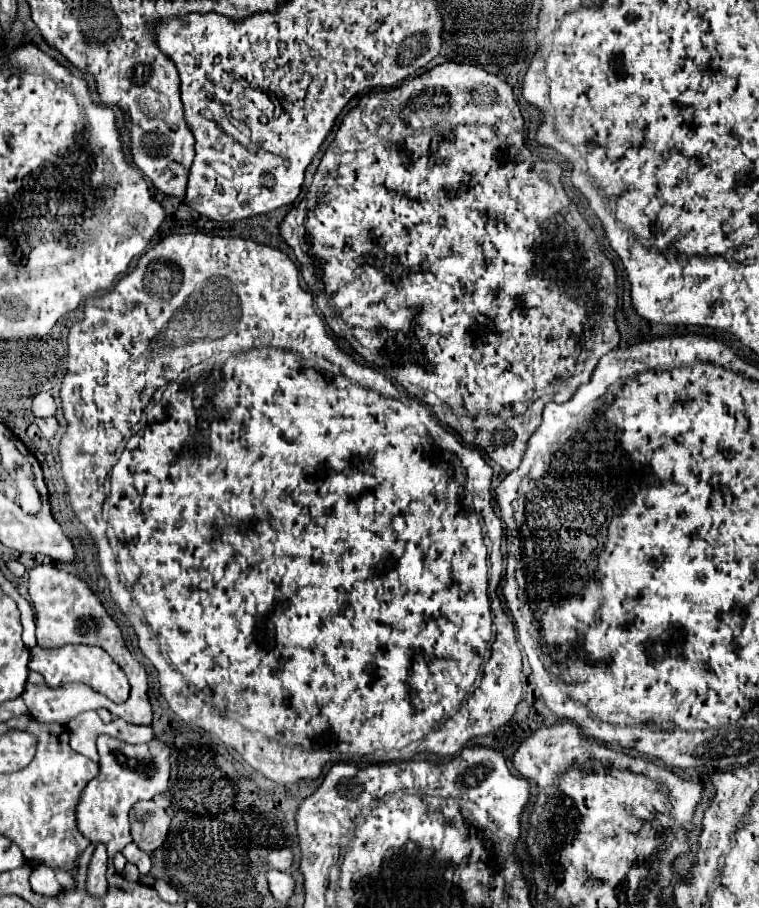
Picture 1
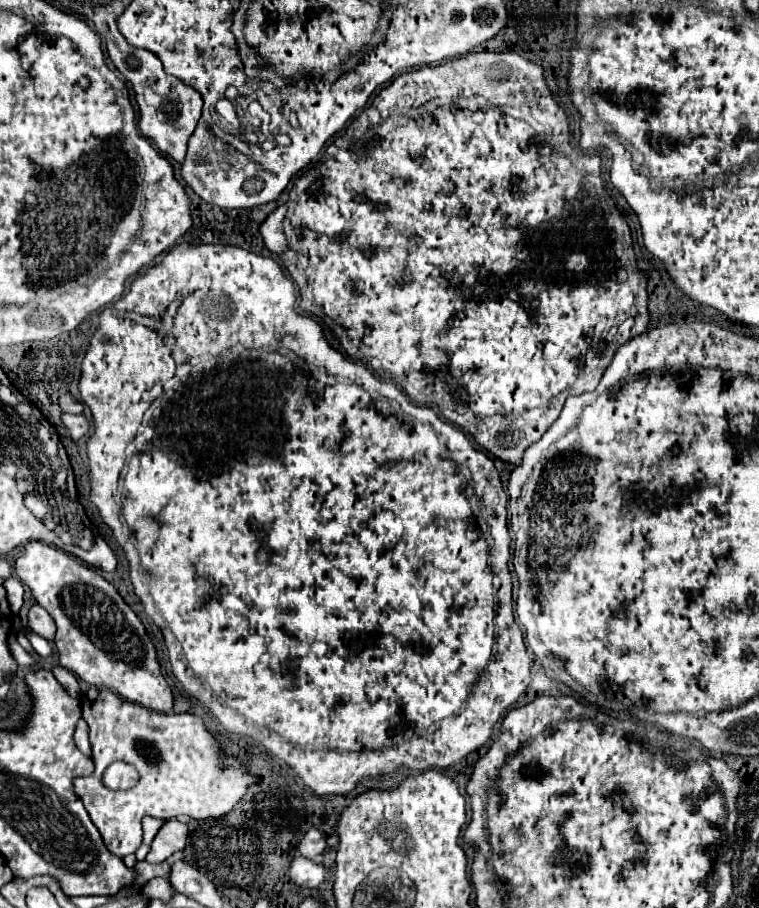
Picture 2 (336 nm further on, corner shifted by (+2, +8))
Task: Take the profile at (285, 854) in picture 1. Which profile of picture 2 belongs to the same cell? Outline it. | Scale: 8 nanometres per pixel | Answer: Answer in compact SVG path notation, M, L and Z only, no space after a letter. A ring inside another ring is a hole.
M311 828L311 830L303 836L303 840L301 840L301 844L299 844L299 852L301 852L305 858L315 858L315 856L323 854L325 848L327 848L325 836L323 836L317 828Z

